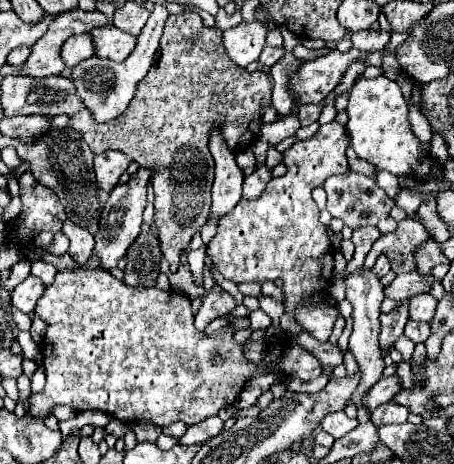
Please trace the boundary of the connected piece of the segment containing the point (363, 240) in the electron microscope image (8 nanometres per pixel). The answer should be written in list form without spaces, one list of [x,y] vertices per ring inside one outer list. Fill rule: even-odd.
[[[360,227],[354,231],[352,235],[352,243],[356,245],[356,253],[354,259],[346,265],[346,269],[342,273],[334,273],[332,279],[346,279],[350,273],[354,273],[354,269],[360,269],[364,265],[364,257],[368,255],[368,251],[372,249],[374,241],[380,237],[382,233],[378,231],[378,227]]]

